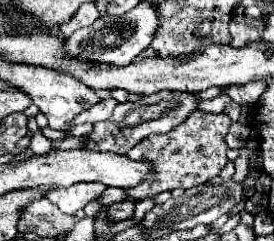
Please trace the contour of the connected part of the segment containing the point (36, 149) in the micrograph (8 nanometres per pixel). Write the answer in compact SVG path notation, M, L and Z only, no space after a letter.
M38 131L38 133L32 135L32 141L30 141L30 147L28 147L28 149L30 149L34 155L44 155L44 153L50 151L50 143L52 143L52 141L46 139L46 137Z

